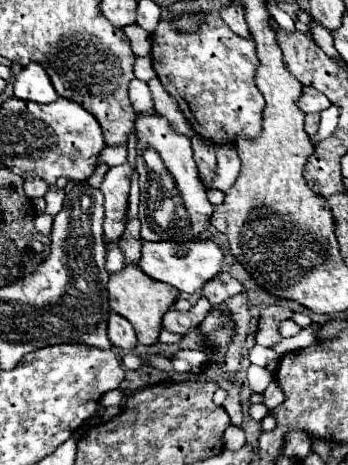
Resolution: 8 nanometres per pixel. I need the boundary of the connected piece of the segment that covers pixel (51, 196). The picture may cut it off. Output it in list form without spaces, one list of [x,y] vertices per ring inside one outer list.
[[[52,186],[48,192],[46,192],[46,214],[50,216],[56,216],[56,212],[62,210],[62,202],[64,202],[64,190],[62,188],[56,188]]]

